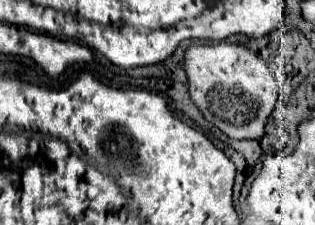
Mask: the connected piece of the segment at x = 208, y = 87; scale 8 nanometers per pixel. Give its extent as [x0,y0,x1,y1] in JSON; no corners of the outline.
[184,42,280,140]

